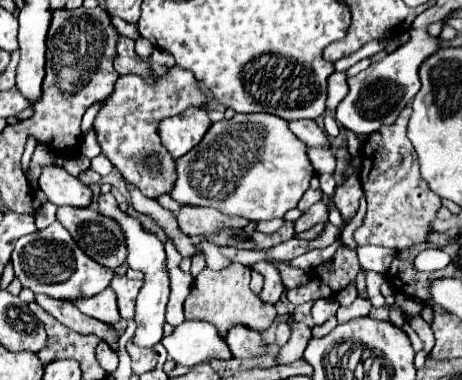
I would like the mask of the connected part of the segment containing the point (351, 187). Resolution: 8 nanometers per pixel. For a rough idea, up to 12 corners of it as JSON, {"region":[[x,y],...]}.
{"region":[[362,157],[352,162],[354,173],[333,195],[343,219],[355,217],[363,195],[359,183]]}

